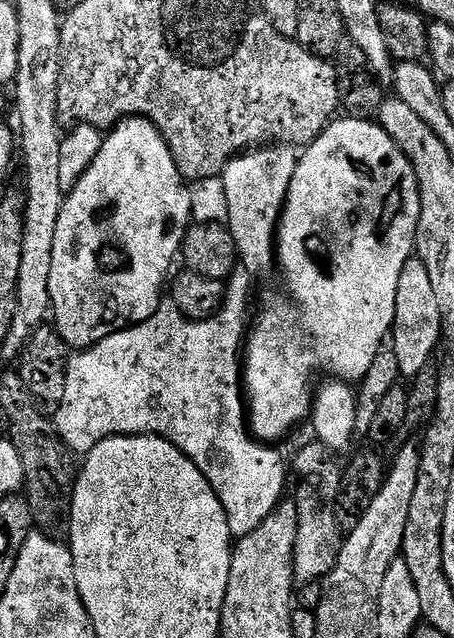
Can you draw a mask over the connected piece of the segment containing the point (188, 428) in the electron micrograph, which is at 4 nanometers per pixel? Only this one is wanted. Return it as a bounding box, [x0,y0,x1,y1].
[52,269,288,537]

